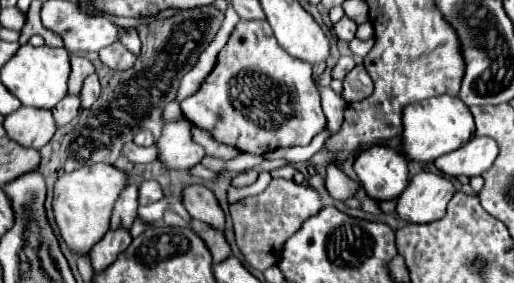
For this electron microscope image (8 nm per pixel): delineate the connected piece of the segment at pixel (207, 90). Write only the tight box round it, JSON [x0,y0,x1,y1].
[183,20,327,154]

